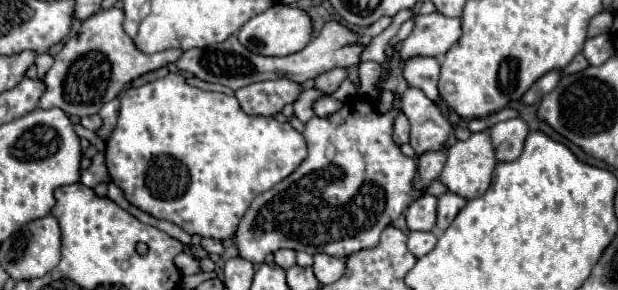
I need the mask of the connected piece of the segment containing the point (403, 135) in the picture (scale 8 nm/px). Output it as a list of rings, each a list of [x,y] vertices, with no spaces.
[[[400,114],[394,122],[394,142],[398,146],[406,144],[408,142],[408,130],[410,130],[410,124],[408,124],[408,118],[404,114]]]

